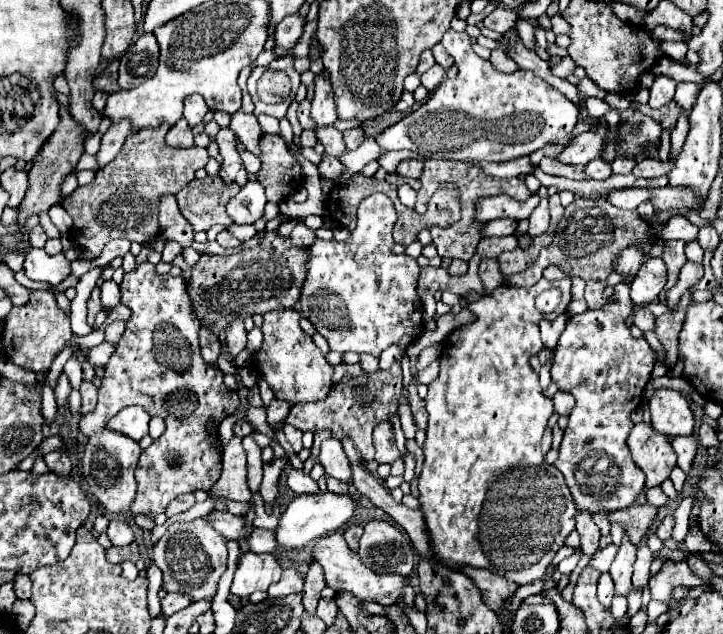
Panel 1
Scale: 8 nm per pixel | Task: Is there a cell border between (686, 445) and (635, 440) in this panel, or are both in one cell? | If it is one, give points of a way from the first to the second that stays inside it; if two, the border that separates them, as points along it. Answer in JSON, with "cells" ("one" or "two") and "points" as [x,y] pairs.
{"cells":"two","points":[[671,439],[672,446],[674,447],[674,450],[677,454],[677,465]]}

